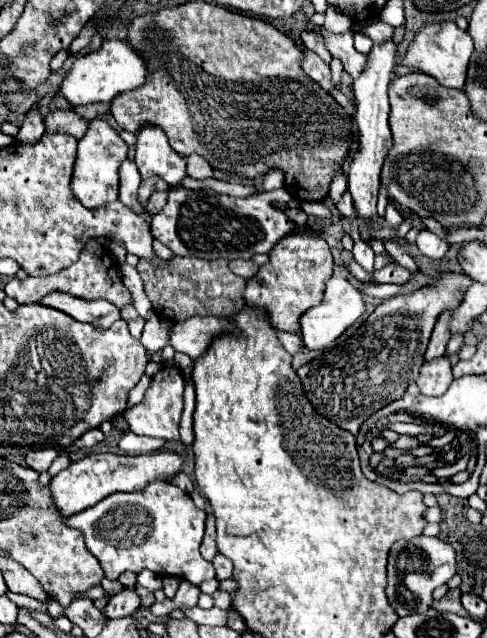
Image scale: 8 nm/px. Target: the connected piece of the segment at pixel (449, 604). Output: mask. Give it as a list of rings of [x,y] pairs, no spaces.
[[[456,588],[456,590],[450,590],[444,598],[432,602],[430,608],[438,610],[438,612],[454,612],[454,614],[458,614],[458,616],[470,618],[470,614],[468,614],[468,612],[462,608],[462,604],[460,604],[460,590],[458,590],[458,588]]]

